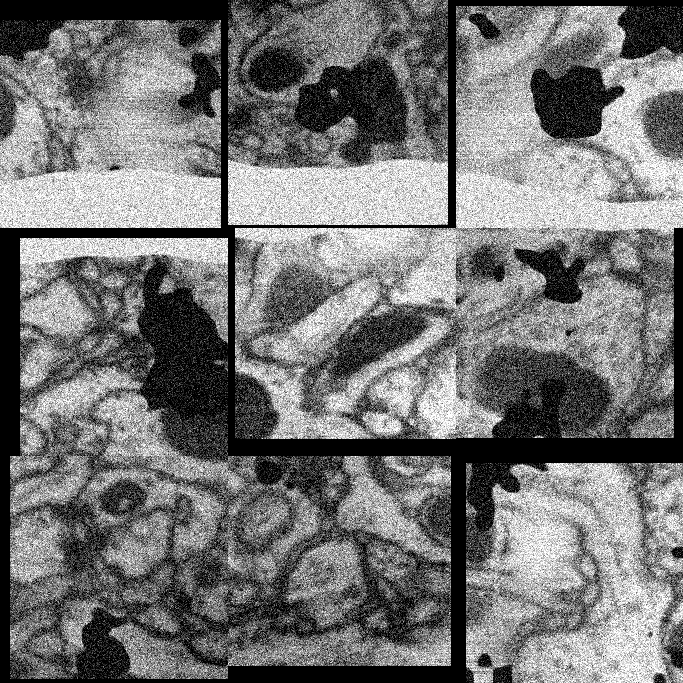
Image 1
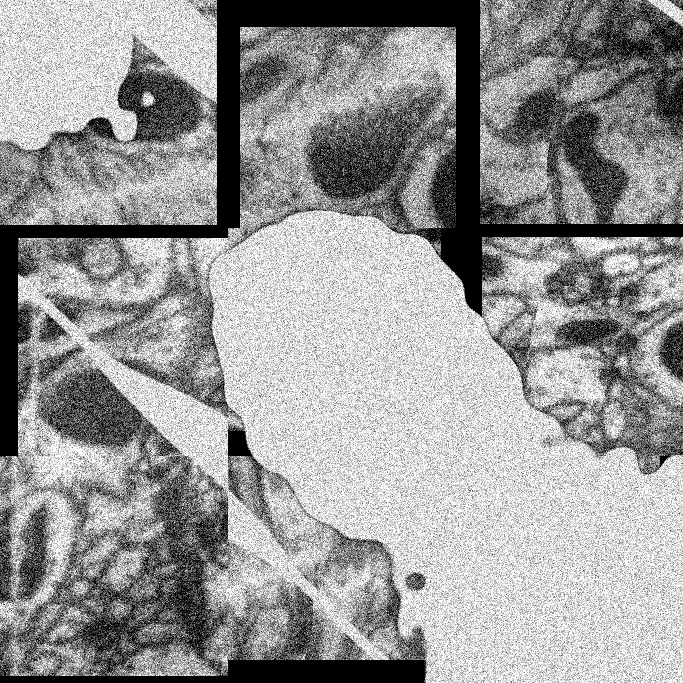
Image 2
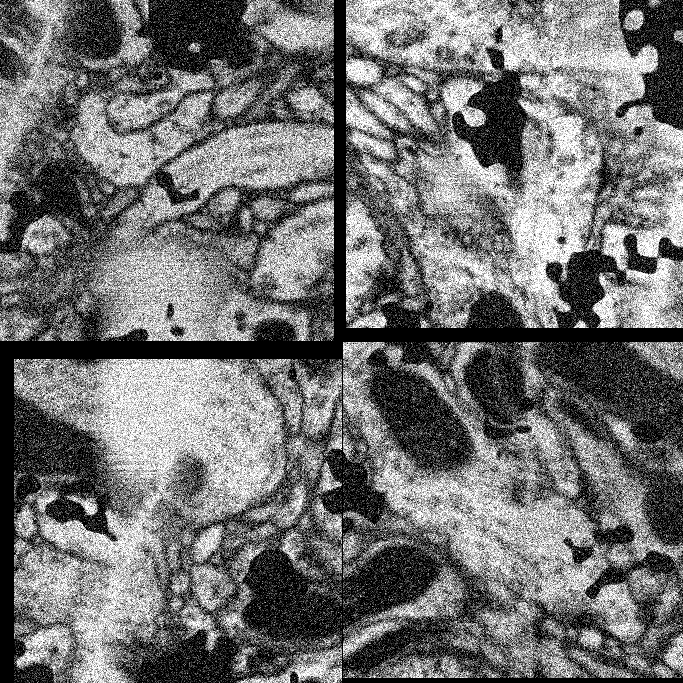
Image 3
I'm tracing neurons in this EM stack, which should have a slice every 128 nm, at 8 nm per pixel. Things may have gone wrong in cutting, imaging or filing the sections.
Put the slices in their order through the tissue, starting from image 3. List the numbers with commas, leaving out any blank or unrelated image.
3, 2, 1

